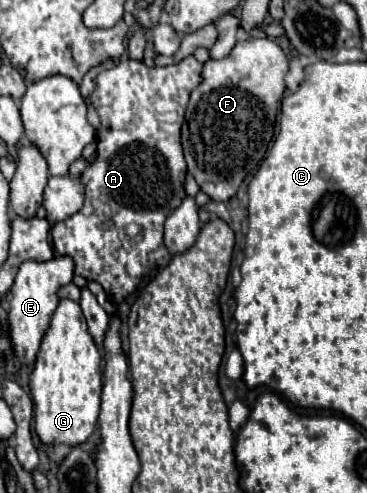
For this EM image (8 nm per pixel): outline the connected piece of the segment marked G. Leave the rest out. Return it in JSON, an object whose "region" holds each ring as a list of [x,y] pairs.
{"region":[[[62,299],[42,337],[34,369],[30,373],[30,393],[34,401],[34,429],[42,443],[64,443],[76,447],[94,431],[102,395],[102,355],[88,333],[82,309],[76,301]]]}

